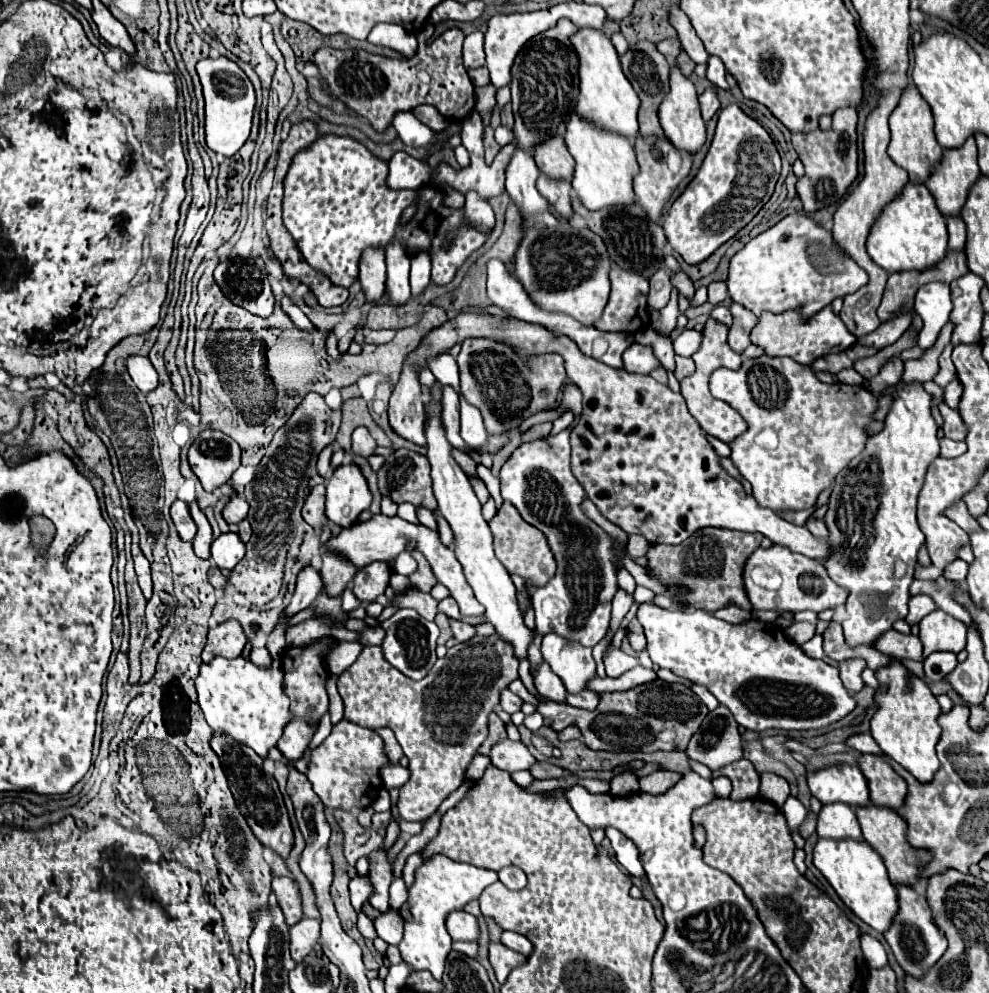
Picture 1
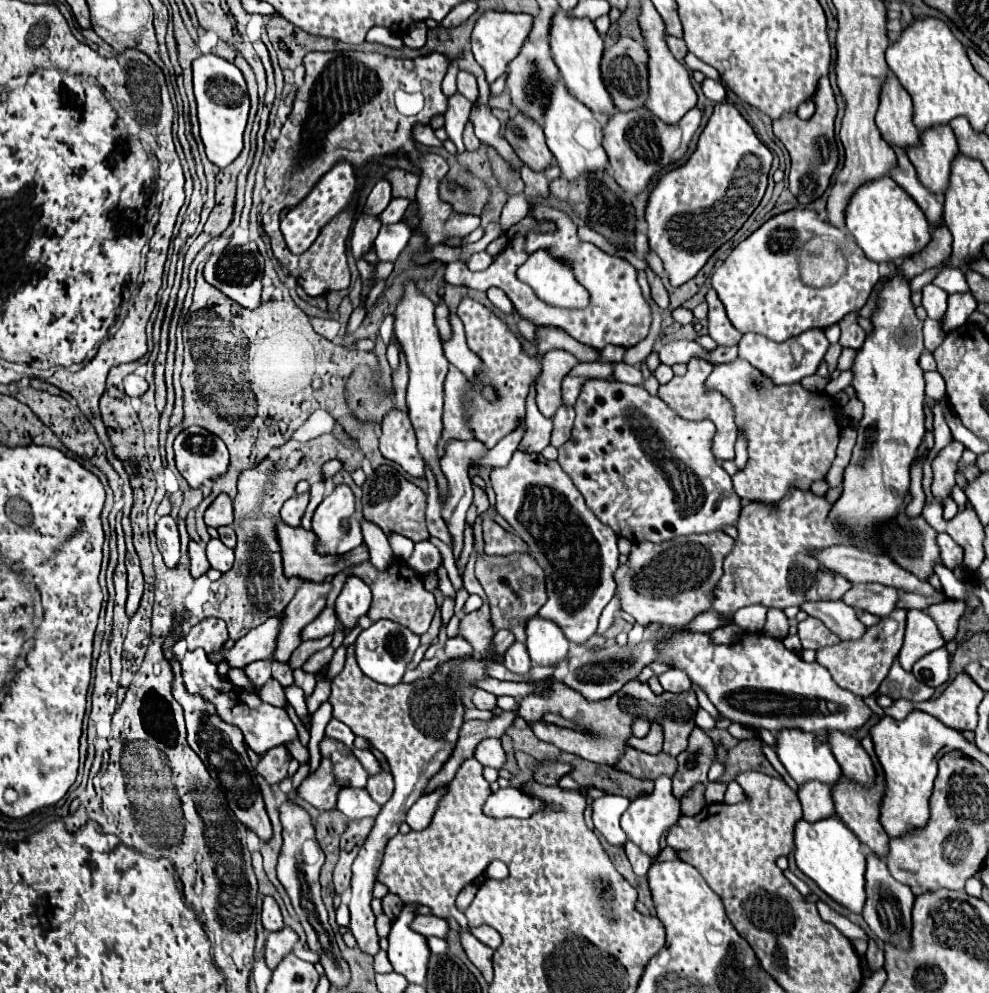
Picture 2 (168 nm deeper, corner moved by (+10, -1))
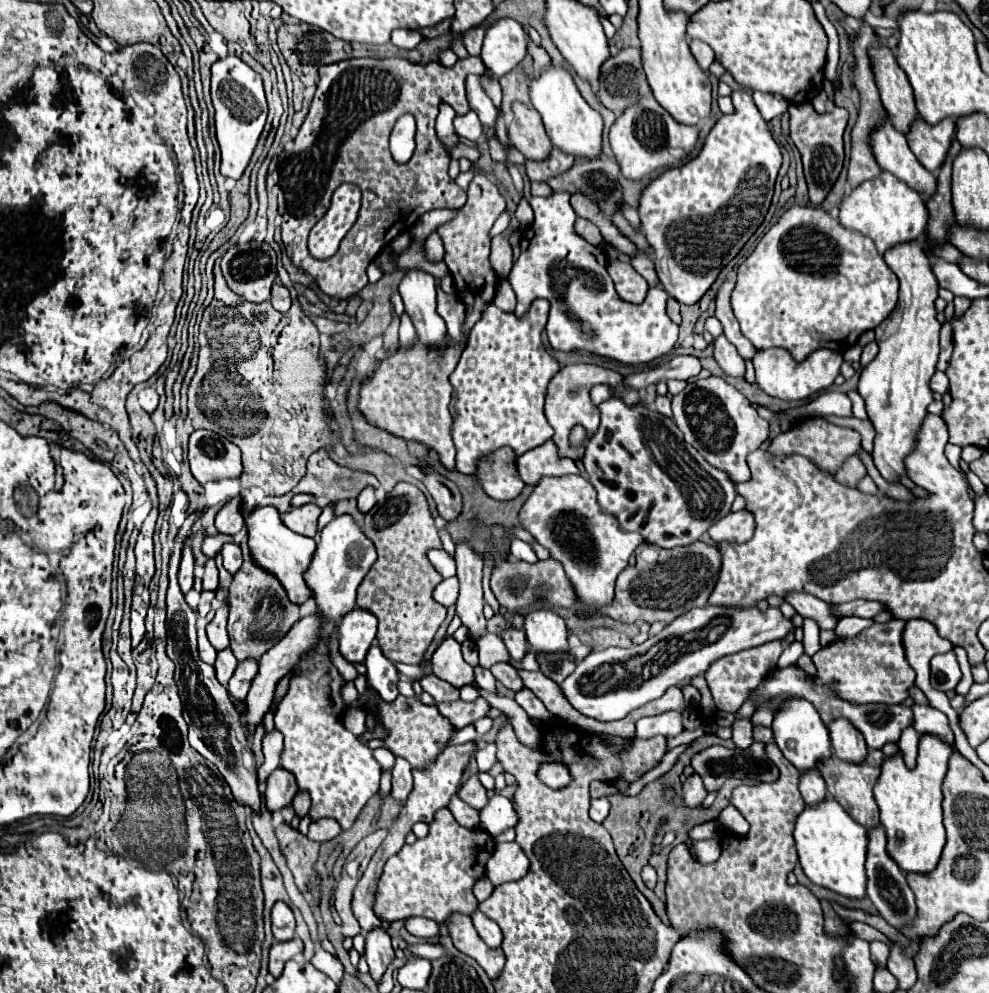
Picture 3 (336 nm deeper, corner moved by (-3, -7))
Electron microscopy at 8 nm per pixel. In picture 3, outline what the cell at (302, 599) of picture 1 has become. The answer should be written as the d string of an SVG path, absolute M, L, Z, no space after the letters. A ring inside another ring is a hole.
M249 661L245 665L237 665L235 675L231 677L231 681L227 685L227 691L229 691L229 697L231 697L233 705L245 701L249 685L251 685L255 675L257 675L257 661Z

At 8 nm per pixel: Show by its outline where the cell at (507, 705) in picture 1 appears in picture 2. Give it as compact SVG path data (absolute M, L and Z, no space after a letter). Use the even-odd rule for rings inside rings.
M476 689L472 701L474 701L474 705L478 709L488 709L488 711L496 709L496 695L492 695L492 693L484 691L484 689Z

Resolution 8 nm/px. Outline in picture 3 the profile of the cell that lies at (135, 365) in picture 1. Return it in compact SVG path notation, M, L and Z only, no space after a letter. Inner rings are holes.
M153 387L143 389L143 391L139 393L139 403L141 403L141 407L143 407L147 413L153 413L155 407L157 407L157 403L159 403L159 395L157 395L157 391L155 391Z

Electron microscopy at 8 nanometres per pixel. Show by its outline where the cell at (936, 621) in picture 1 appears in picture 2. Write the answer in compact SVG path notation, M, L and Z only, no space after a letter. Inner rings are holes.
M918 609L908 611L904 645L902 645L900 657L898 657L900 665L906 671L910 671L918 659L922 659L924 655L928 655L944 645L946 645L946 641L942 637L940 629L936 627L934 619L926 611L918 611Z

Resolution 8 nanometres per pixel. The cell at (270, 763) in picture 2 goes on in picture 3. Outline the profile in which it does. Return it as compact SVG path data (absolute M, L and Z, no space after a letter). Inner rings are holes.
M277 769L267 779L265 807L271 813L275 813L275 811L291 805L295 793L297 793L297 783L293 781L293 777L289 777L289 773L285 773L285 769Z

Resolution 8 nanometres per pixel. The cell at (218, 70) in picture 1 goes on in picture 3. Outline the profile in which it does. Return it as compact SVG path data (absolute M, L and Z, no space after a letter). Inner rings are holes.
M233 55L215 61L211 71L211 97L215 105L217 141L221 147L221 175L239 179L249 165L249 159L265 125L267 101L263 93L263 83L259 73L255 73L247 63Z

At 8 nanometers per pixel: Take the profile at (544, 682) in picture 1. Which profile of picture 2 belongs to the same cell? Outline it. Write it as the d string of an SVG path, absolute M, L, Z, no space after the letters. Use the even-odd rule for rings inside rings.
M514 643L508 649L508 655L504 655L504 665L512 673L528 675L528 671L532 669L532 661L530 661L530 655L526 651L526 645L524 643Z

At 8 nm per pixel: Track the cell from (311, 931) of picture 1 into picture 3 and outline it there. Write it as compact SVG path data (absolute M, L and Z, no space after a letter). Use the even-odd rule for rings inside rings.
M297 937L289 939L289 941L283 941L283 943L275 941L269 949L269 973L273 977L279 977L285 961L301 955L301 951L303 951L303 943Z

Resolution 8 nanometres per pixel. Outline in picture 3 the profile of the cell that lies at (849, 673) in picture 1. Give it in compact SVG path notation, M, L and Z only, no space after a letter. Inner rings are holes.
M891 619L887 623L873 623L855 637L839 637L831 645L821 647L813 657L815 681L819 685L829 685L831 691L843 701L863 705L863 703L903 703L909 697L909 689L915 681L915 673L905 661L905 651L901 645L905 621Z

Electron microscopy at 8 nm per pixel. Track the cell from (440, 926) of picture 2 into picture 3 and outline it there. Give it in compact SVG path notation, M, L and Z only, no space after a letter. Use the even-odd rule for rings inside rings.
M409 917L403 927L415 937L435 937L435 935L439 935L437 923L429 921L425 917Z

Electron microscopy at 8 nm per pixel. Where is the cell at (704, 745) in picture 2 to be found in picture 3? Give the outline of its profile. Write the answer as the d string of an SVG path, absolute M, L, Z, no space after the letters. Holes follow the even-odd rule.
M693 775L693 777L689 777L689 779L683 783L681 803L683 803L685 807L699 807L701 801L705 799L705 795L707 795L707 791L705 791L705 787L703 787L703 781L701 781L697 775Z

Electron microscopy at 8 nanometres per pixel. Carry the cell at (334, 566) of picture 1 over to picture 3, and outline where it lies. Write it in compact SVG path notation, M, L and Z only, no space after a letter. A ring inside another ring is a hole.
M309 615L309 617L301 619L273 649L269 649L269 653L265 653L265 657L261 657L259 671L257 671L257 675L255 675L255 679L251 683L249 695L245 699L245 709L241 711L241 719L243 719L243 725L249 731L249 735L255 733L255 727L263 721L263 717L271 709L275 687L277 687L279 679L283 679L293 669L293 665L297 665L297 657L301 657L301 653L305 649L309 649L309 645L313 645L313 633L317 633L317 617Z

